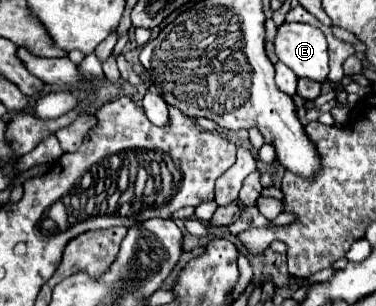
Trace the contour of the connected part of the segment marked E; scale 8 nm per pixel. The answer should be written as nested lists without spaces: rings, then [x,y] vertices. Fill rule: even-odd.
[[[281,23],[275,35],[275,55],[297,77],[321,83],[329,73],[325,35],[307,23]]]

